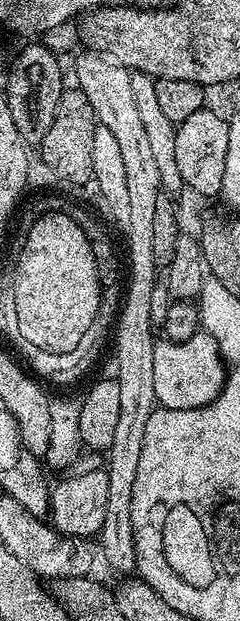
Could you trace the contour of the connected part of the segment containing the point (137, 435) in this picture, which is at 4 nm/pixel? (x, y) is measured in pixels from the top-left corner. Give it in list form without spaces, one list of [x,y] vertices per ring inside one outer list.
[[[82,52],[78,63],[74,66],[74,74],[78,77],[77,89],[88,96],[88,104],[92,104],[95,119],[116,136],[116,141],[124,156],[125,177],[129,195],[129,219],[124,228],[126,246],[130,249],[130,283],[124,286],[124,301],[116,318],[114,334],[114,362],[118,365],[116,377],[120,384],[120,413],[116,424],[116,433],[112,436],[112,444],[105,455],[104,469],[108,476],[108,508],[104,510],[104,524],[96,536],[100,547],[100,558],[107,562],[116,573],[126,576],[137,567],[136,540],[132,532],[132,488],[136,484],[136,468],[140,464],[140,452],[144,448],[144,427],[148,424],[148,416],[156,409],[156,387],[152,376],[152,352],[156,341],[156,323],[152,320],[152,292],[160,278],[160,267],[154,263],[152,252],[152,224],[156,217],[156,200],[163,194],[160,171],[156,169],[156,160],[152,156],[152,148],[148,144],[148,135],[144,133],[144,124],[140,121],[136,100],[132,96],[131,71],[112,59],[99,56],[93,52]]]

